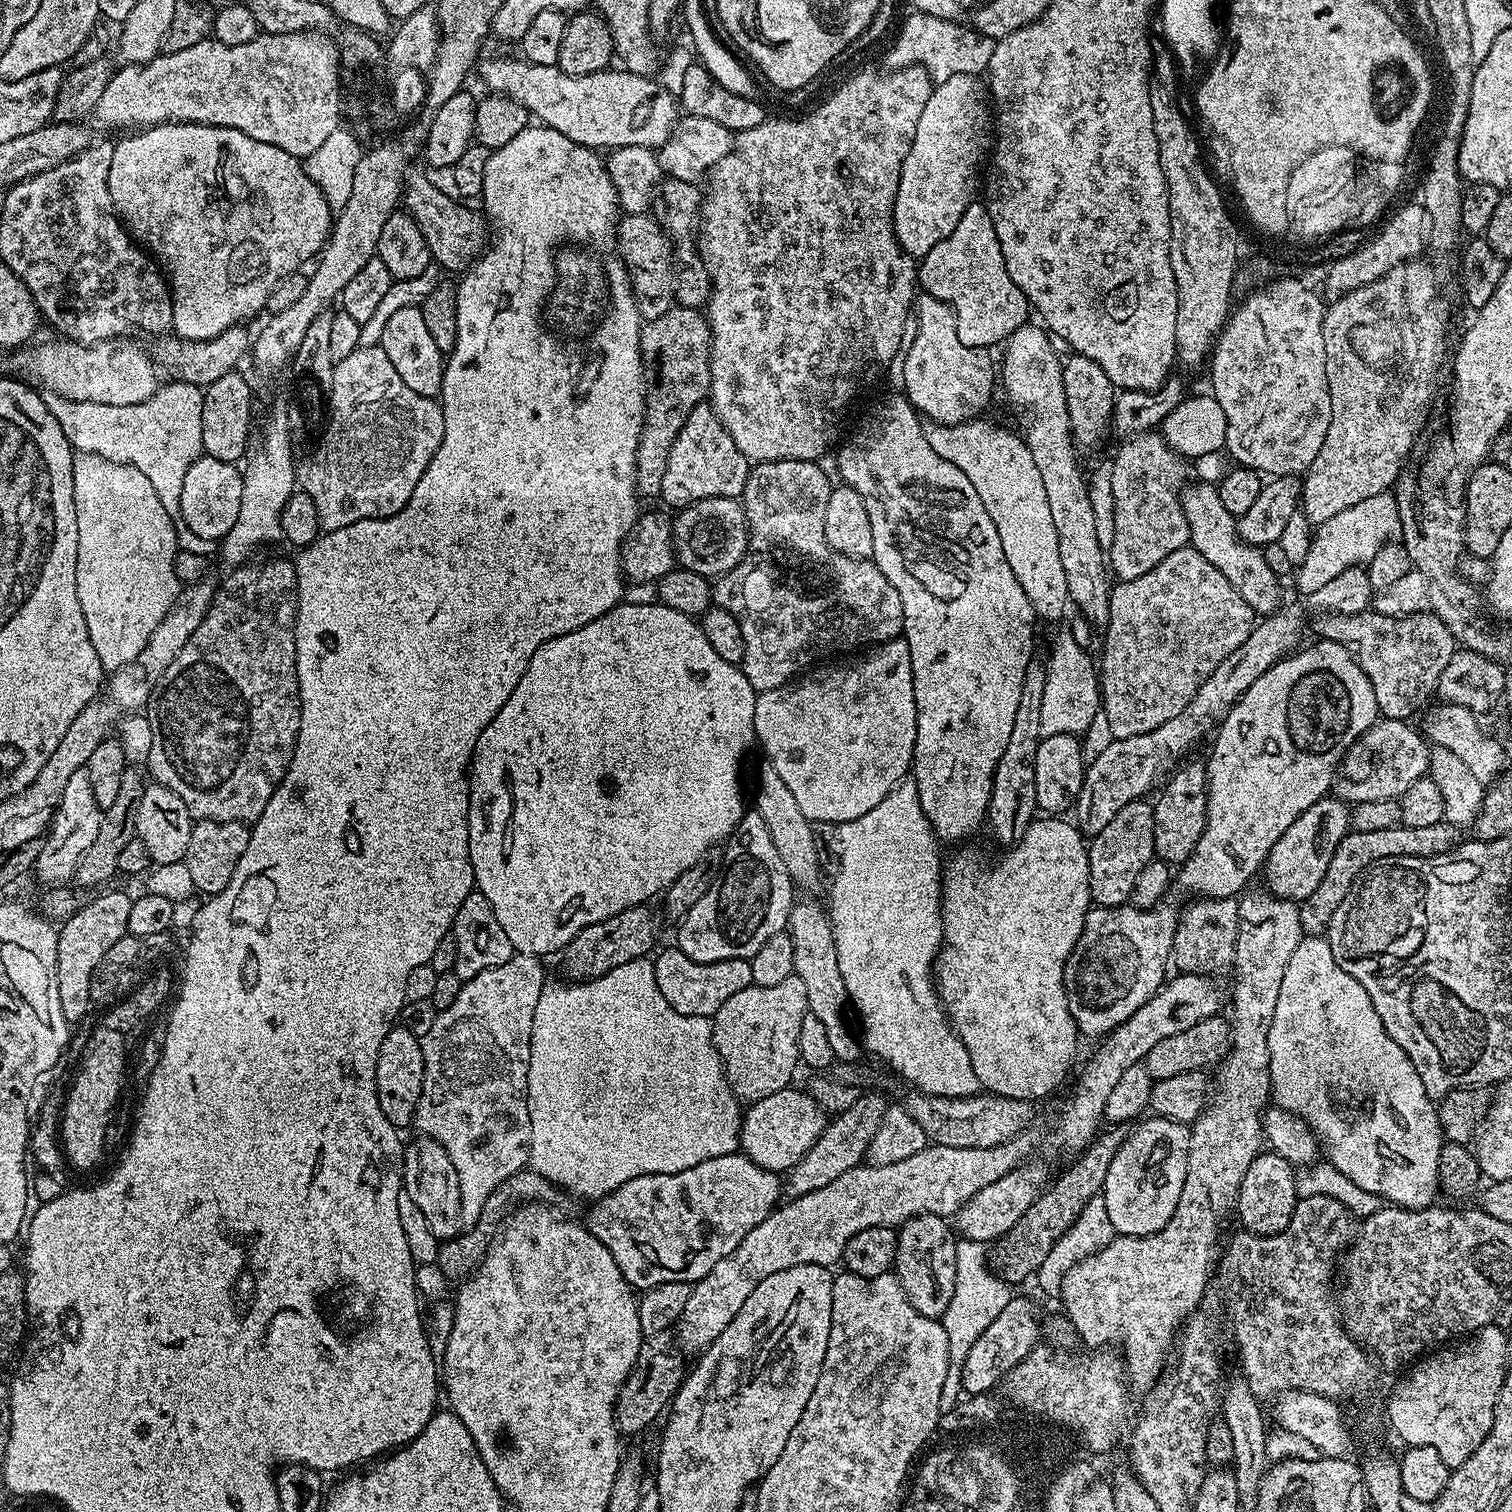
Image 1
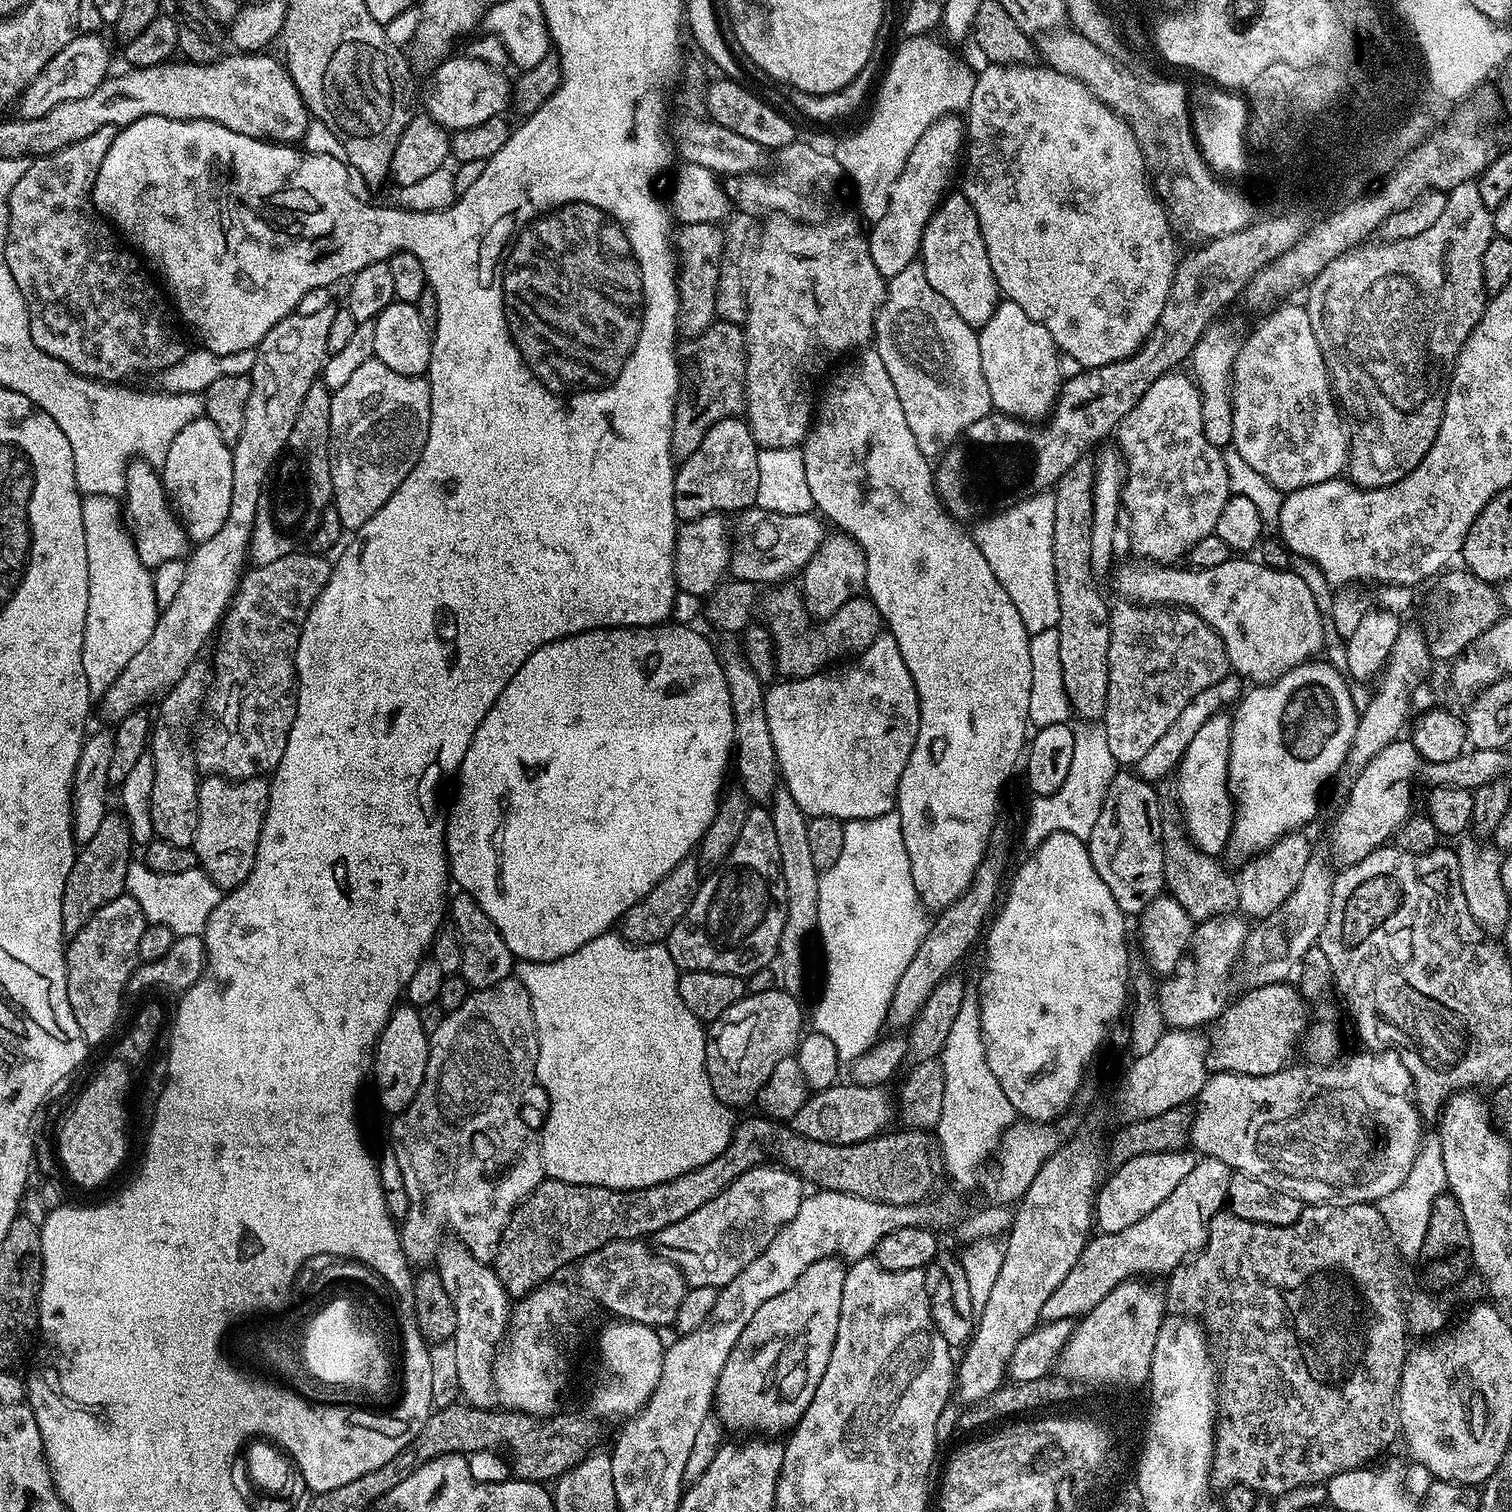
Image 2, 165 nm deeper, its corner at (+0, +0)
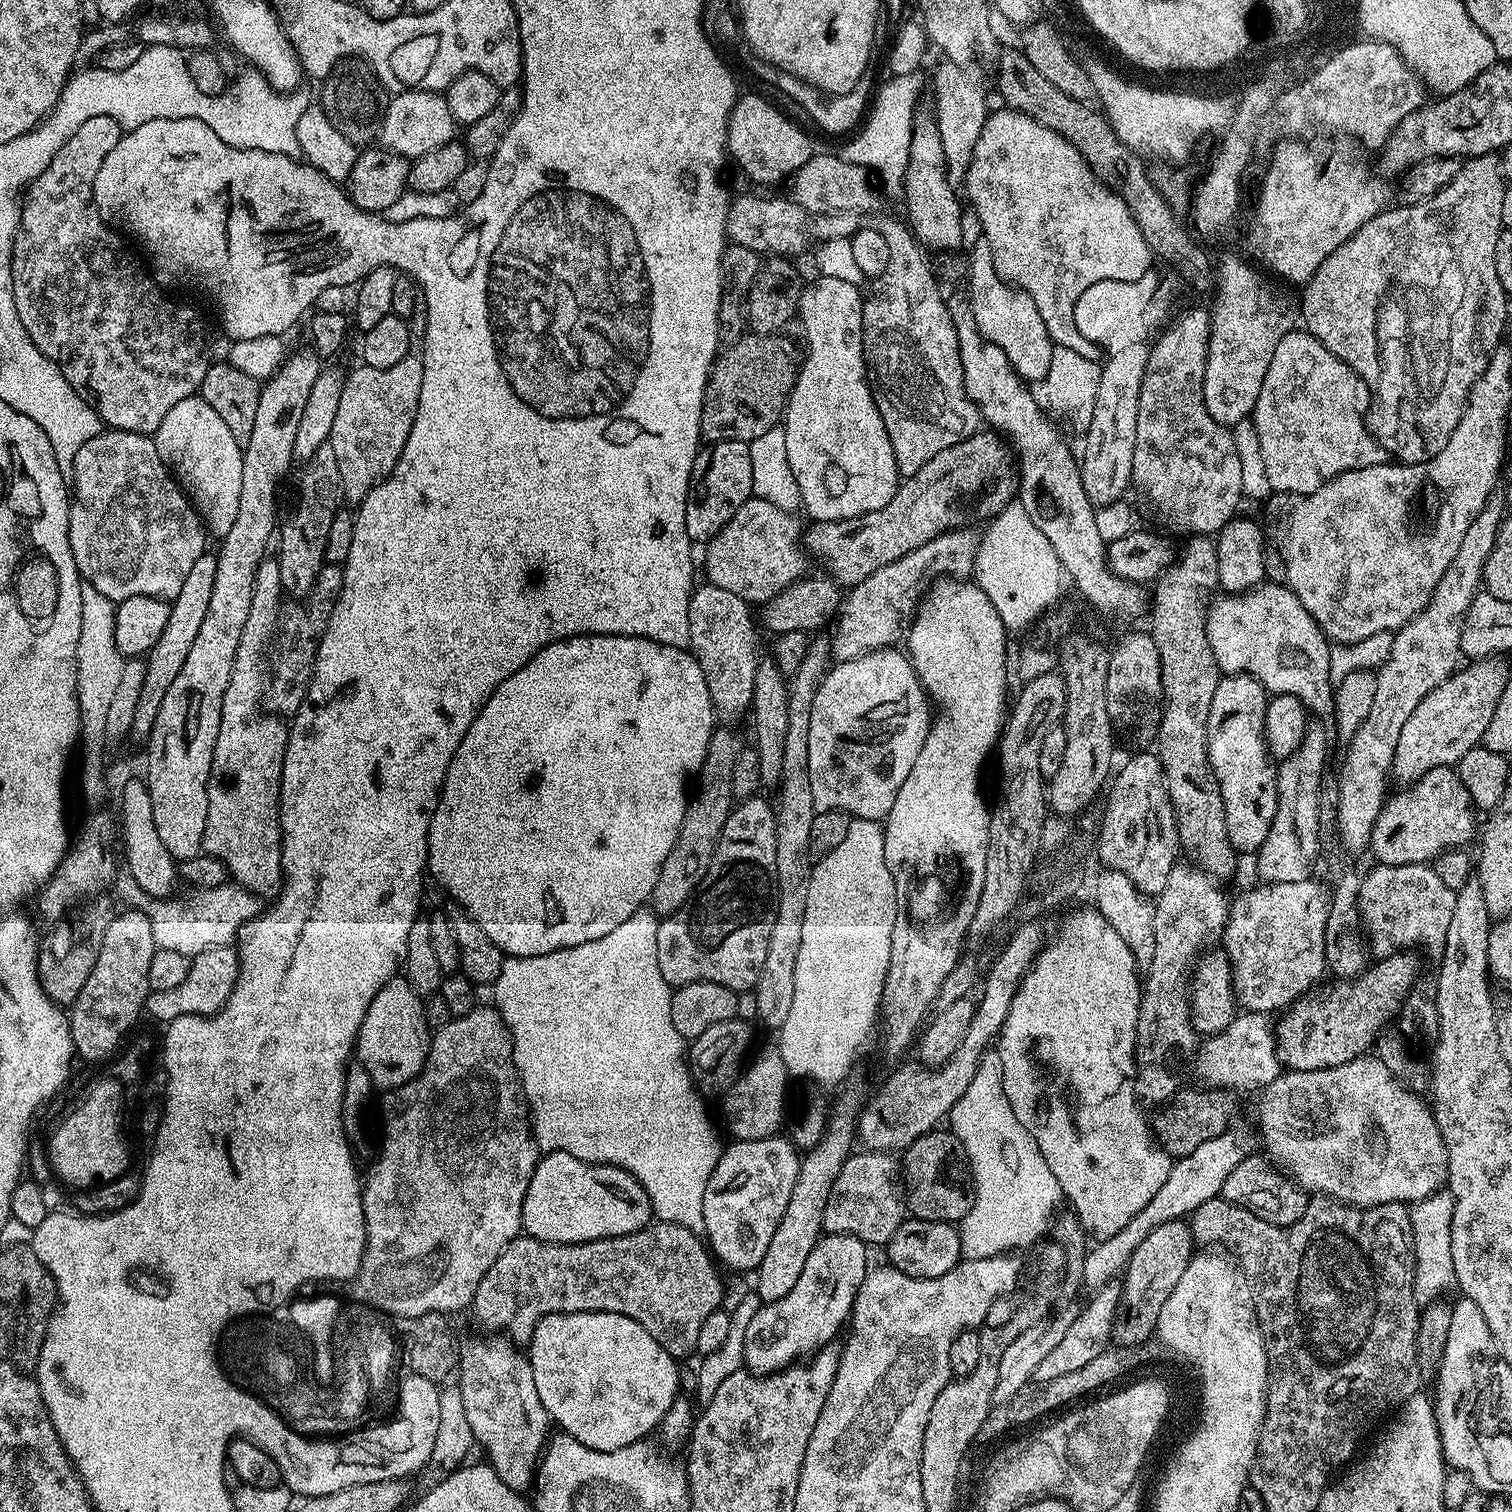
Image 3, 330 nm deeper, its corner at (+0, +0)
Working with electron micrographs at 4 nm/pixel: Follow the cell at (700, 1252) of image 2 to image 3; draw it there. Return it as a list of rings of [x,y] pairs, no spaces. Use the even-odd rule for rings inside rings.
[[[780,1134],[761,1140],[736,1140],[729,1148],[727,1145],[723,1149],[722,1159],[718,1161],[714,1174],[708,1180],[704,1226],[706,1243],[715,1259],[725,1269],[737,1268],[740,1272],[751,1273],[760,1267],[762,1258],[766,1258],[770,1241],[774,1239],[774,1230],[778,1230],[778,1222],[782,1222],[782,1214],[786,1214],[786,1202],[790,1202],[790,1190],[794,1190],[794,1182],[800,1173],[801,1159],[801,1153],[791,1139]]]

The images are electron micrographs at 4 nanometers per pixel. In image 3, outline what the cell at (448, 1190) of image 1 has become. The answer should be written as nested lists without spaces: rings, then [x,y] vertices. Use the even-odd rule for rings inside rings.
[[[508,1338],[490,1339],[494,1340],[474,1341],[468,1353],[463,1353],[458,1368],[462,1406],[470,1421],[473,1441],[488,1451],[487,1463],[503,1484],[524,1494],[533,1487],[541,1455],[550,1439],[548,1427],[553,1427],[554,1421],[546,1406],[542,1406],[542,1398],[538,1398],[534,1370],[521,1353],[516,1353],[517,1345]]]

